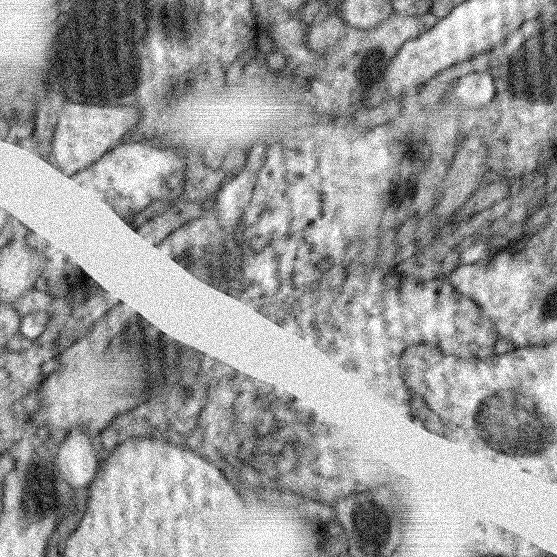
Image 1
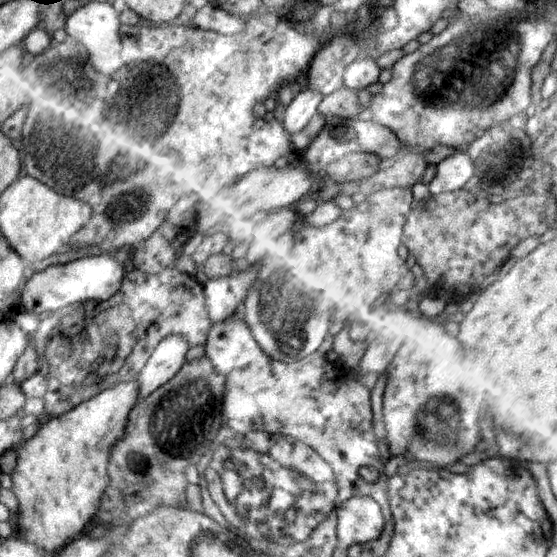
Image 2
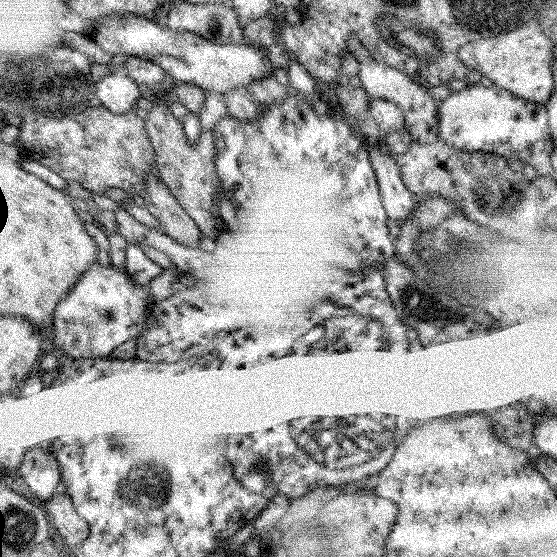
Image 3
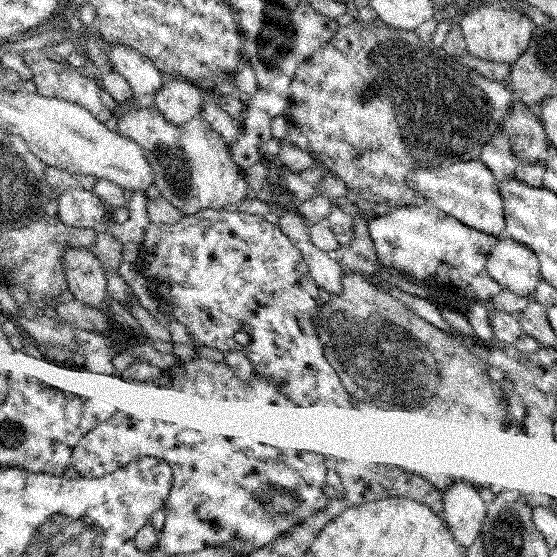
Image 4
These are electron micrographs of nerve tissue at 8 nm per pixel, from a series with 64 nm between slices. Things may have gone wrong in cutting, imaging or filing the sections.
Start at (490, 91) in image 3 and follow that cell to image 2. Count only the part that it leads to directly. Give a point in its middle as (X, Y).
(100, 278)

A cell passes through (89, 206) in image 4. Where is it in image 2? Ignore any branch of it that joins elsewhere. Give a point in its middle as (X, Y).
(454, 172)

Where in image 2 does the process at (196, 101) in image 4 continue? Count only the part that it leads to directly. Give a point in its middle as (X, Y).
(348, 103)

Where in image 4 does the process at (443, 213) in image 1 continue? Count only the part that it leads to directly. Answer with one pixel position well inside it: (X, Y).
(86, 278)

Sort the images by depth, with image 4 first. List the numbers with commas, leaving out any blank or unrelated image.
4, 1, 3, 2

